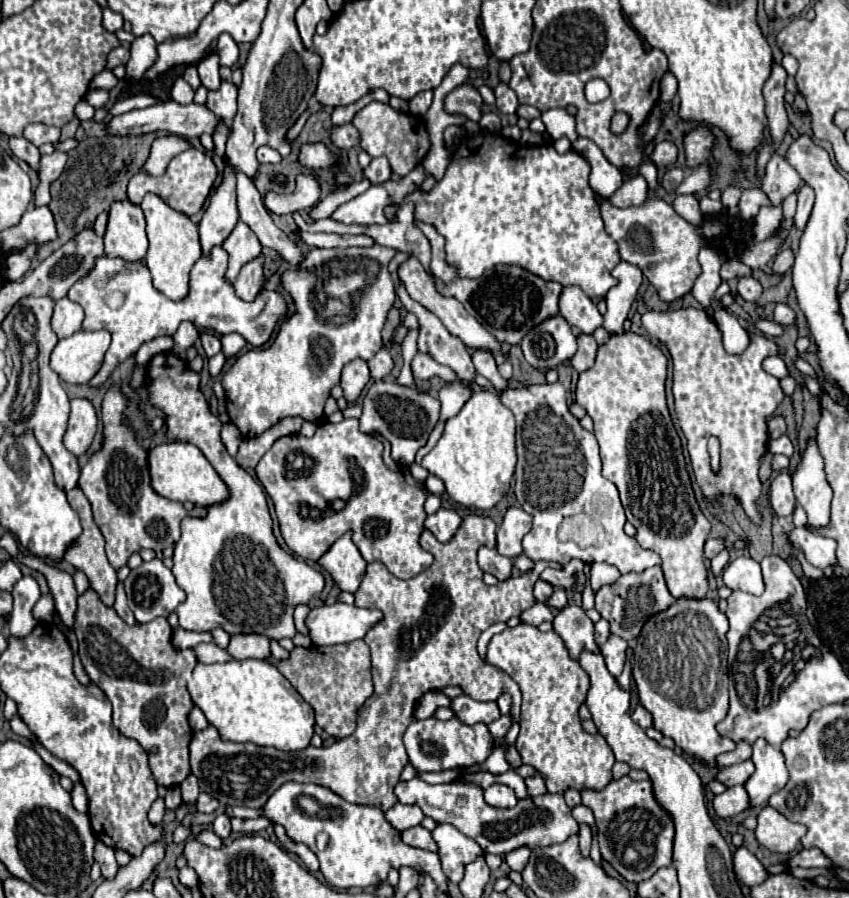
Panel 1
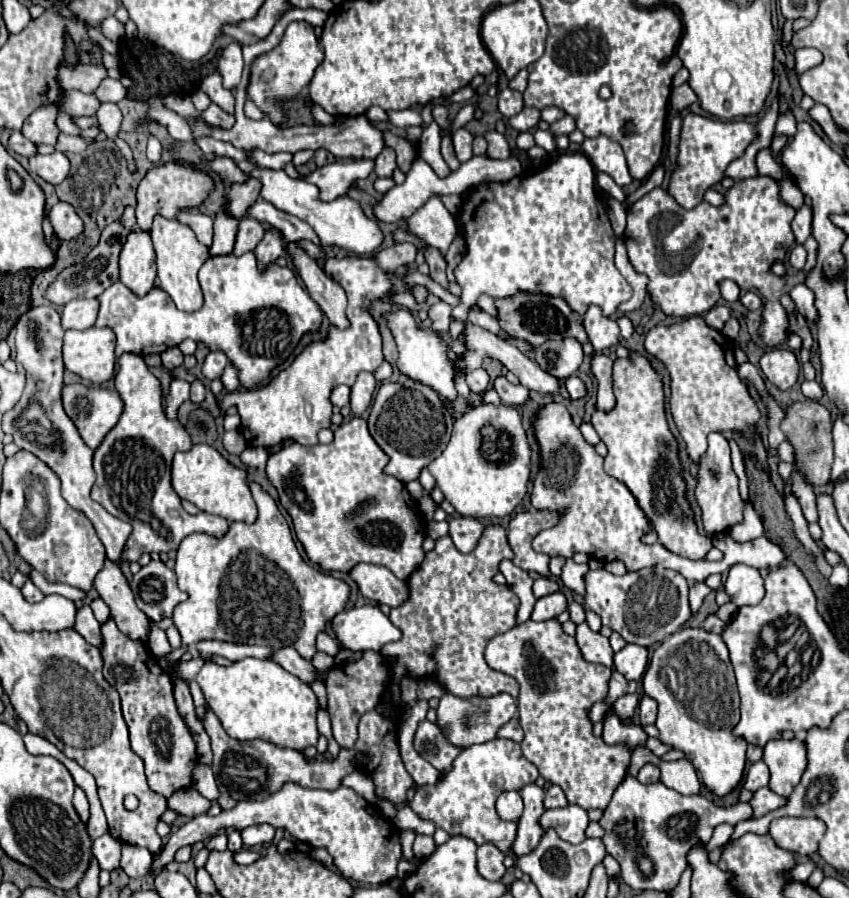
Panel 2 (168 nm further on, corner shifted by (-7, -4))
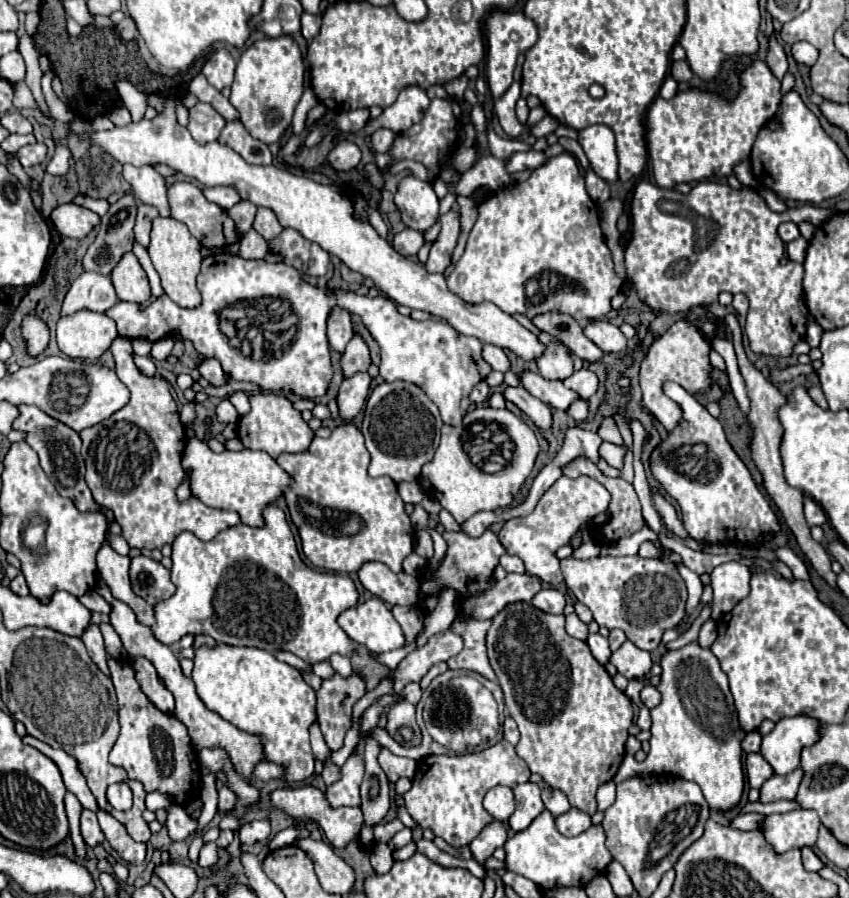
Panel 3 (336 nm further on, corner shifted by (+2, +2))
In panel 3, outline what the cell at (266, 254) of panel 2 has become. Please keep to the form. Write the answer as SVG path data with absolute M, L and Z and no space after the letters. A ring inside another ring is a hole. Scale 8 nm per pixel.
M265 207L257 209L257 217L255 217L255 223L253 223L253 229L263 239L273 239L273 237L277 237L283 231L279 221L277 221L277 215L271 209L265 209Z

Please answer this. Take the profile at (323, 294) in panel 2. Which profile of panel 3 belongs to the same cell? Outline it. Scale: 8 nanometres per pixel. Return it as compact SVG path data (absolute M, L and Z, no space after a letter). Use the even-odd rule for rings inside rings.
M341 307L331 309L329 319L327 319L327 337L335 351L339 351L339 353L345 351L347 343L353 337L353 325L351 325L349 313L345 309L341 309Z

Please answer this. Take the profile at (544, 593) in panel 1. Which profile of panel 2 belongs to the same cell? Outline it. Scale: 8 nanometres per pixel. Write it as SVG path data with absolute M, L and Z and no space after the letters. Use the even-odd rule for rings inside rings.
M556 591L552 595L546 595L546 597L542 597L542 599L536 601L534 613L532 613L532 621L548 621L548 619L554 619L562 611L566 611L566 607L568 607L568 603L566 603L564 593Z

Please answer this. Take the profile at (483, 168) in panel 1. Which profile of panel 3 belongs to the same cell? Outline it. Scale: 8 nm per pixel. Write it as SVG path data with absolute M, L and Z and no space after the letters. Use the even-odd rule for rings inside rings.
M567 151L537 167L525 183L501 189L479 205L479 217L469 233L465 253L447 279L449 289L465 301L491 301L509 315L521 313L527 317L557 307L557 311L569 313L577 321L605 317L611 311L611 299L619 293L621 283L599 225L597 203L587 195L577 159Z

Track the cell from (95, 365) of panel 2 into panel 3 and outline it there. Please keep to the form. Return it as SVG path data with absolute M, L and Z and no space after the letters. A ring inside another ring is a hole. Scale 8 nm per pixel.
M77 311L57 323L57 345L71 359L97 361L117 337L115 321L105 313Z

